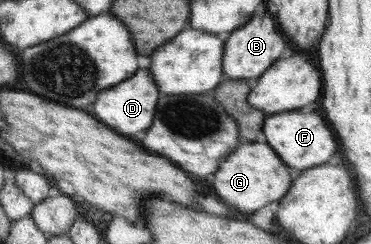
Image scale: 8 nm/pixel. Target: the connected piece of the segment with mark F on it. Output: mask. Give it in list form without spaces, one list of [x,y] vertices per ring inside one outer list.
[[[318,107],[317,110],[311,108],[268,115],[262,131],[265,132],[266,143],[292,171],[329,163],[339,148],[338,137],[331,132],[330,124],[323,118]]]

